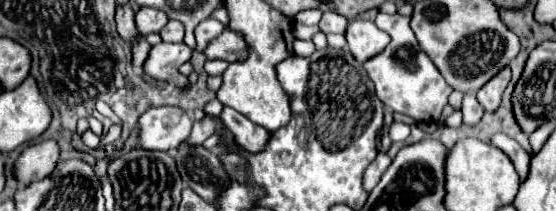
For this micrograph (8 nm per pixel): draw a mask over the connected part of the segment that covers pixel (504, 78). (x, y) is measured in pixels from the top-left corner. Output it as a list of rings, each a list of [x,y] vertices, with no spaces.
[[[503,68],[501,72],[497,72],[497,76],[493,76],[493,80],[489,80],[489,84],[485,84],[485,88],[477,90],[477,100],[481,102],[481,106],[489,112],[497,110],[499,102],[501,102],[501,94],[507,86],[511,78],[511,70],[509,68]]]

